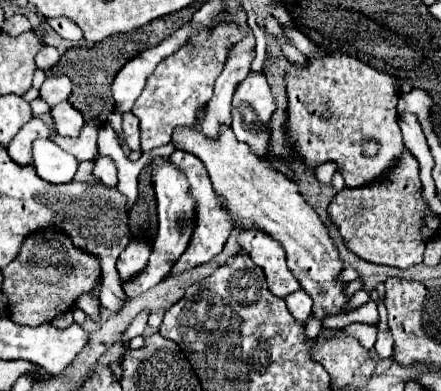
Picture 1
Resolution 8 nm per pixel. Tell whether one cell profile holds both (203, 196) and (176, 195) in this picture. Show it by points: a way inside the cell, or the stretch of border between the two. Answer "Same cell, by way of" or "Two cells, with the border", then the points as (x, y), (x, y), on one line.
Two cells, with the border (169, 157), (175, 169), (178, 169), (187, 180), (187, 195), (191, 196), (195, 212), (194, 231), (192, 232), (188, 247), (173, 265), (169, 275)

